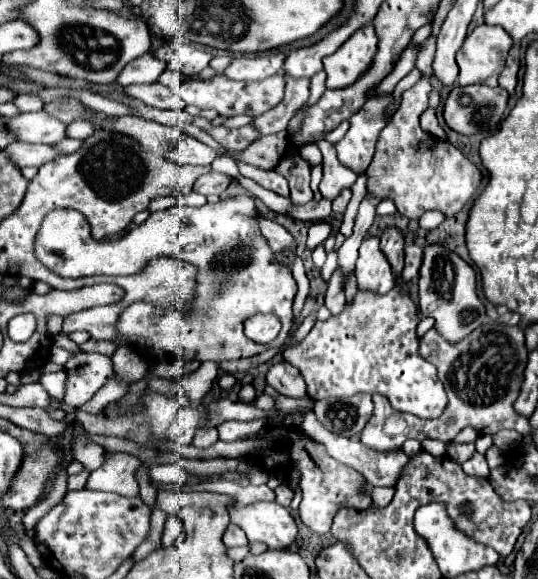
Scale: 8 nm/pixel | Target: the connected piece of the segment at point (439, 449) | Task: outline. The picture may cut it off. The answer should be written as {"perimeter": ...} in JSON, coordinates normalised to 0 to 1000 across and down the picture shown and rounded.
{"perimeter":[[[786,760],[783,770],[786,770],[790,781],[797,781],[797,784],[805,784],[805,788],[823,788],[827,777],[831,777],[831,767],[823,767],[823,763],[816,763],[816,760]]]}

